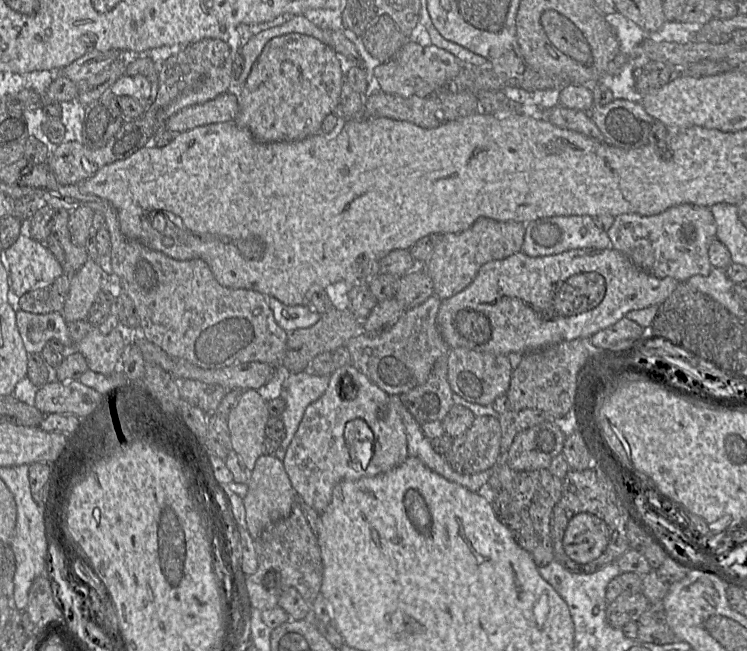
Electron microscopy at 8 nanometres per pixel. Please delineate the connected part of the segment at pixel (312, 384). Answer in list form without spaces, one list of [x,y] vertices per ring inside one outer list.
[[[309,369],[287,374],[281,381],[280,397],[285,400],[286,406],[279,416],[285,426],[285,437],[274,453],[279,460],[284,460],[307,406],[324,394],[329,378],[330,375],[315,375]]]

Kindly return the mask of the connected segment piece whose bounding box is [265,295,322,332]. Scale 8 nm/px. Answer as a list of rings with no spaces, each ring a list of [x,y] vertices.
[[[265,295],[265,300],[273,312],[277,324],[287,332],[313,326],[320,318],[320,313],[307,304],[289,306],[272,296]]]

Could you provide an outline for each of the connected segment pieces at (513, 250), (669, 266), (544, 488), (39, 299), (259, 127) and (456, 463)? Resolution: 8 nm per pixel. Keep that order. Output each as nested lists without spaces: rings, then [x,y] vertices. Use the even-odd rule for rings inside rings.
[[[481,217],[463,232],[443,235],[427,262],[418,266],[423,267],[430,276],[434,284],[433,296],[443,301],[467,288],[484,264],[521,252],[524,239],[525,224]]]
[[[680,204],[653,216],[622,214],[615,217],[610,230],[607,231],[613,249],[624,254],[638,268],[658,278],[672,277],[679,282],[687,282],[694,275],[708,275],[712,270],[708,248],[716,239],[717,226],[712,211],[708,207],[693,204]]]
[[[548,469],[517,472],[509,485],[505,485],[497,492],[490,493],[490,502],[497,518],[508,527],[516,542],[533,558],[536,566],[547,566],[554,559],[553,543],[551,538],[551,518],[555,505],[562,496],[562,479],[552,475]]]
[[[63,274],[50,285],[25,293],[18,300],[18,308],[33,314],[62,313],[70,289],[71,276]]]
[[[289,33],[271,39],[252,66],[251,72],[237,91],[239,113],[233,120],[248,130],[259,142],[296,141],[321,132],[325,117],[338,109],[345,73],[336,52],[318,39]]]
[[[476,417],[472,426],[465,433],[453,439],[452,447],[444,457],[459,473],[477,474],[494,468],[501,459],[501,426],[498,418]]]

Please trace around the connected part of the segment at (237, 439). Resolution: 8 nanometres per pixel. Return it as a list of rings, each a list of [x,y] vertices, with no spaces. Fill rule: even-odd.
[[[255,389],[242,391],[238,404],[227,416],[232,450],[242,458],[250,471],[254,469],[257,458],[264,454],[265,427],[269,417],[267,399]]]

